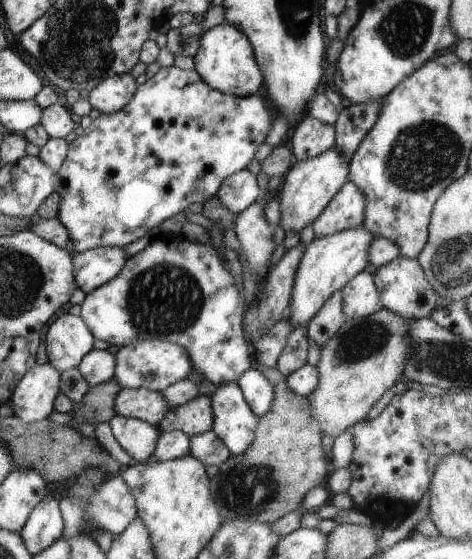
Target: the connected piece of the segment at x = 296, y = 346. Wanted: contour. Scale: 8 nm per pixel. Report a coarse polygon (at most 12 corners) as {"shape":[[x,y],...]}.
{"shape":[[306,326],[291,330],[277,360],[285,377],[307,363]]}

